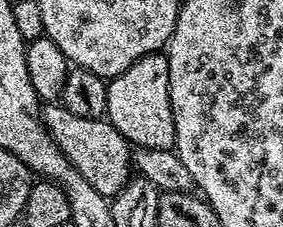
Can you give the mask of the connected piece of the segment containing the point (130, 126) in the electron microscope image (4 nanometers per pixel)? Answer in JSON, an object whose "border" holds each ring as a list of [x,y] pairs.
{"border":[[[153,52],[128,66],[124,74],[113,77],[106,86],[106,116],[110,124],[130,145],[148,150],[174,148],[176,126],[172,118],[172,102],[168,86],[168,58]]]}

